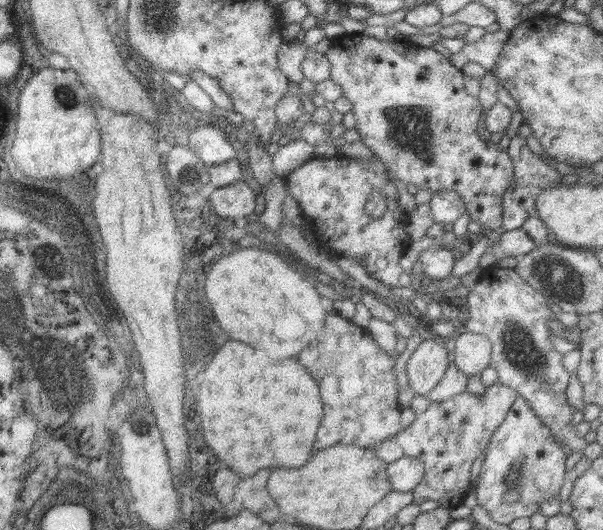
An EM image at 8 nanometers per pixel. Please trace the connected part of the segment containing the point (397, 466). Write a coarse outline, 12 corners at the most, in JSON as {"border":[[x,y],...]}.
{"border":[[422,460],[387,464],[392,490],[411,492],[424,477]]}

